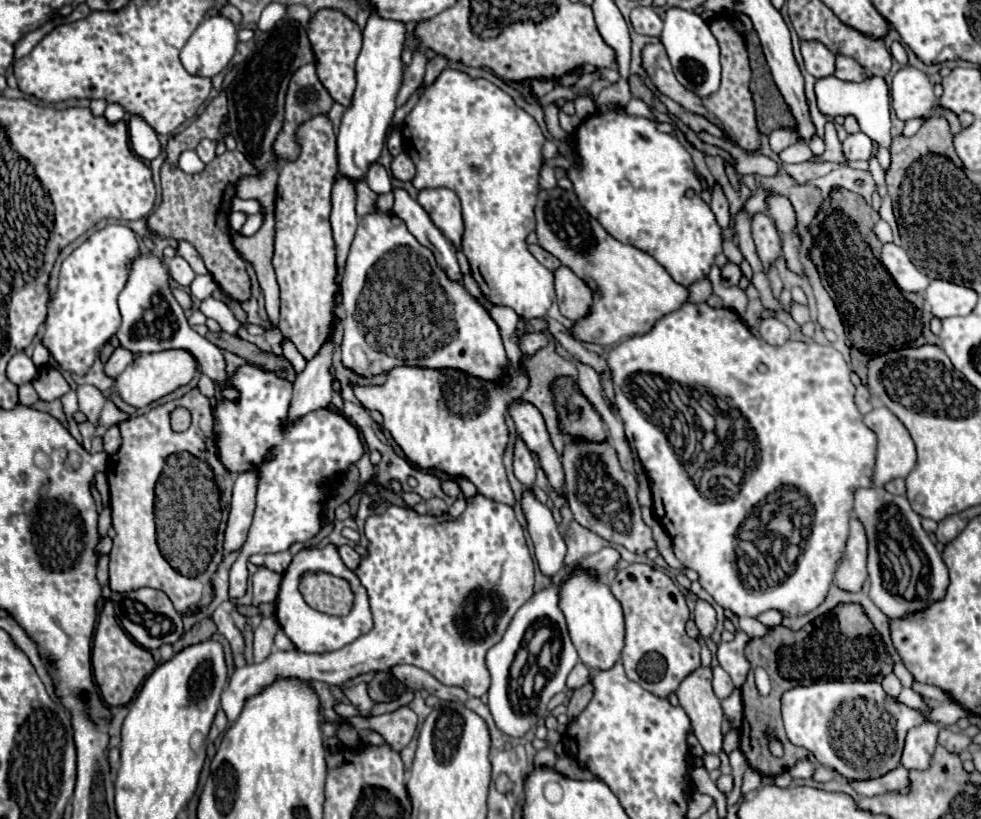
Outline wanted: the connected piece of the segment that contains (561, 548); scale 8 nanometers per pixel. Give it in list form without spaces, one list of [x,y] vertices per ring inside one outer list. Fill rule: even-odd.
[[[523,488],[521,508],[527,518],[527,532],[535,546],[535,558],[543,574],[555,576],[565,566],[567,546],[551,516],[551,510],[541,504],[531,488]]]

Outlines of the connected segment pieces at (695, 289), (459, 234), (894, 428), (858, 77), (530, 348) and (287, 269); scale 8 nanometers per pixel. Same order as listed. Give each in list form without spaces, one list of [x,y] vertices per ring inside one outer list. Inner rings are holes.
[[[705,276],[703,280],[697,280],[693,282],[689,288],[689,302],[707,302],[707,298],[713,294],[713,286],[711,286],[711,280]]]
[[[433,188],[421,190],[417,202],[429,214],[433,224],[441,230],[441,234],[455,246],[461,248],[465,224],[461,216],[461,202],[457,194],[449,188]]]
[[[885,406],[871,410],[865,416],[867,428],[877,434],[877,458],[873,470],[873,484],[883,486],[893,478],[905,478],[917,462],[915,444],[907,428]]]
[[[837,56],[837,70],[835,70],[835,76],[843,82],[861,82],[866,75],[863,74],[863,68],[851,60],[851,58],[845,58],[845,56]]]
[[[527,332],[521,340],[521,350],[523,354],[535,354],[539,348],[547,346],[547,342],[551,340],[551,334],[545,332]]]
[[[315,116],[311,118],[309,122],[301,124],[299,126],[299,132],[297,132],[297,138],[299,138],[299,144],[301,144],[301,154],[295,162],[283,162],[281,164],[281,170],[279,170],[279,180],[277,180],[277,218],[275,218],[275,254],[273,254],[273,268],[275,268],[275,276],[277,276],[277,282],[279,282],[279,288],[281,288],[281,318],[279,318],[279,330],[283,334],[285,340],[291,340],[297,350],[303,354],[305,360],[311,360],[319,354],[319,350],[323,348],[325,342],[331,340],[331,336],[335,334],[335,326],[337,326],[337,316],[339,316],[339,308],[337,308],[337,292],[341,292],[341,286],[339,282],[335,280],[337,276],[337,250],[335,250],[335,240],[333,240],[333,232],[331,232],[331,224],[329,224],[329,212],[331,212],[331,186],[333,186],[333,180],[337,176],[337,138],[333,134],[333,126],[331,126],[331,120],[327,116]]]

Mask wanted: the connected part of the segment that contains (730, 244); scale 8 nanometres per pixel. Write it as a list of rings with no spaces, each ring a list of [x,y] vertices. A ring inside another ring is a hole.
[[[727,228],[727,230],[723,232],[723,238],[725,238],[723,254],[725,254],[729,260],[735,260],[735,264],[741,264],[743,256],[741,256],[739,248],[737,248],[737,246],[735,246],[735,242],[733,242],[733,230],[731,230],[731,228]]]

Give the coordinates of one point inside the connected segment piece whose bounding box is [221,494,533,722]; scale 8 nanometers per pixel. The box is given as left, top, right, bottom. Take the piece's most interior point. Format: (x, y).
(413, 572)

